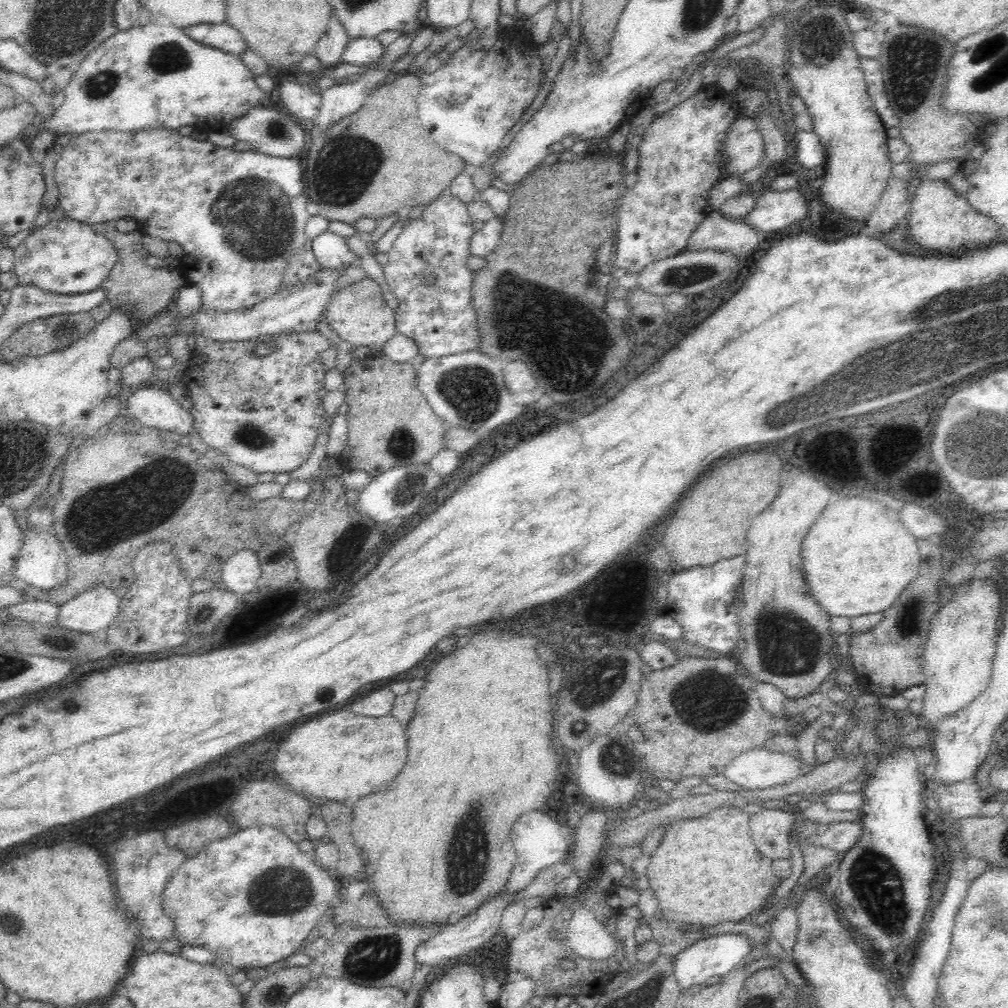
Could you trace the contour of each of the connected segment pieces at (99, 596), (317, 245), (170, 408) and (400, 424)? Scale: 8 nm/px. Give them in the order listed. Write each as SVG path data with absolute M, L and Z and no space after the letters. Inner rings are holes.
M96 584L60 606L54 625L74 632L95 632L114 624L120 601L113 588Z
M330 231L322 232L312 241L312 253L324 268L344 271L352 263L358 263L359 257L350 251L345 240Z
M151 383L137 390L126 392L124 406L131 417L160 433L176 432L181 436L190 436L195 431L190 411L180 406L163 385Z
M382 353L373 356L352 359L347 369L343 372L343 384L340 390L345 394L348 410L345 414L348 427L347 446L338 455L344 468L364 470L370 476L378 476L394 466L410 466L410 464L426 464L444 446L444 432L449 428L444 420L431 409L427 398L417 388L417 371L414 371L411 361L392 362Z

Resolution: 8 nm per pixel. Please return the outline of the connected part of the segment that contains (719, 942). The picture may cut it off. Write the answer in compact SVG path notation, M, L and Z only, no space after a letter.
M734 931L731 934L720 934L717 936L704 937L694 941L690 946L684 947L674 959L674 974L678 985L687 991L697 989L699 986L705 986L710 977L722 977L728 974L734 966L743 962L744 958L750 954L752 943L743 932Z

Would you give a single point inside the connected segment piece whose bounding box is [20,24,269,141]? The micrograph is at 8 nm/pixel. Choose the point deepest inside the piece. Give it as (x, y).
(125, 84)

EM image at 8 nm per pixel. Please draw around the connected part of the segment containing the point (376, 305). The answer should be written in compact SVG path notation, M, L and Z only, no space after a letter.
M366 276L362 281L339 288L333 294L326 308L325 319L342 341L354 347L373 347L384 345L397 333L394 313L384 301L380 286Z

